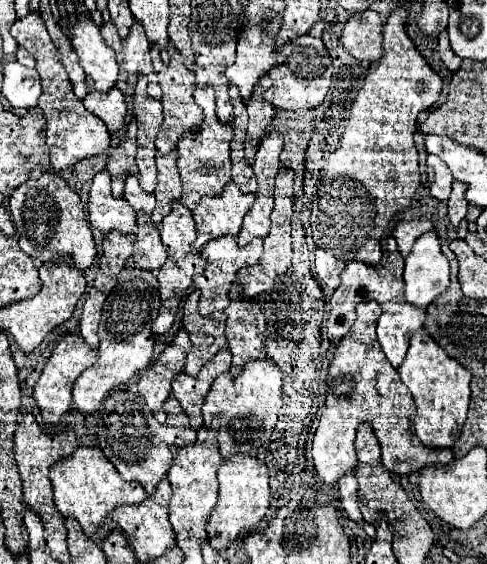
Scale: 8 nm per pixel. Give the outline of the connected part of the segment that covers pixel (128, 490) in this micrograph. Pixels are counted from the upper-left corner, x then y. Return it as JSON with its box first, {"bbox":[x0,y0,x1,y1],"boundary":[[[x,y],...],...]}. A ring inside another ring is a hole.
{"bbox":[51,446,147,536],"boundary":[[[79,446],[69,458],[61,458],[51,466],[51,484],[55,494],[55,506],[63,516],[73,516],[85,536],[93,536],[101,524],[101,520],[121,504],[139,504],[147,498],[143,486],[139,482],[125,482],[115,466],[103,456],[99,448]]]}

